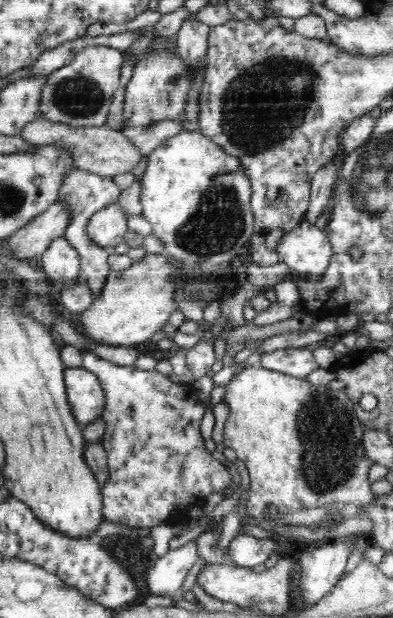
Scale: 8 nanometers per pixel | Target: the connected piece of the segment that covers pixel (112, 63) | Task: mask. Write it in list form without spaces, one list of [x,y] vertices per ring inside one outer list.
[[[108,46],[85,47],[68,66],[48,75],[41,101],[41,116],[72,128],[101,127],[108,119],[114,93],[121,85],[124,52]]]

